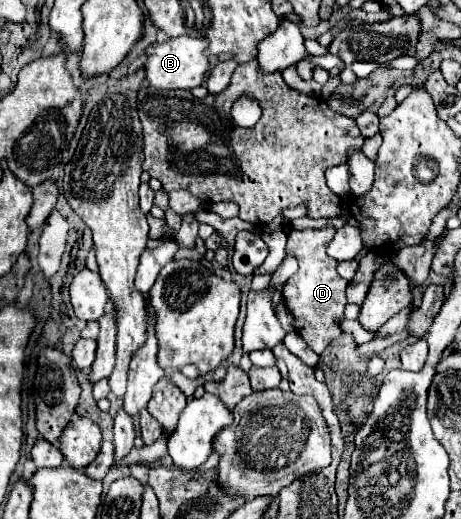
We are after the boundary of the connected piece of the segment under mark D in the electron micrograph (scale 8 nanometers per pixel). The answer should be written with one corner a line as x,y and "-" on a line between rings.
327,227
327,229
305,229
305,231
291,231
289,237
287,237
287,255
295,257
299,261
299,271
287,279
287,283
283,285
283,301
287,305
287,309
291,311
293,315
293,327
295,331
301,335
301,339
317,353
321,355
325,351
325,347
337,339
341,335
341,319
345,317
343,311
345,311
345,305
347,305
347,281
341,279
335,271
335,265
337,261
335,259
329,259
327,257
327,245
329,241
333,239
335,235
335,229

